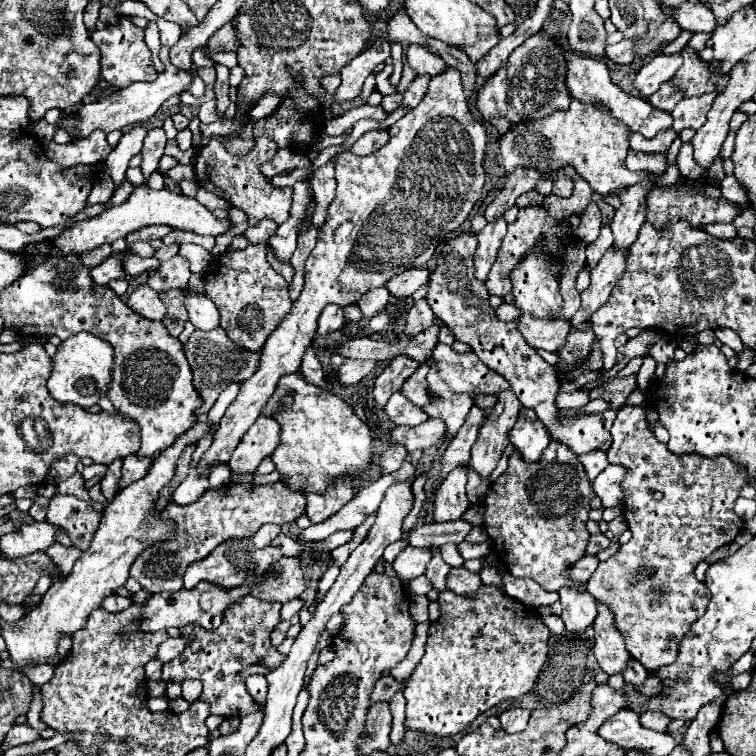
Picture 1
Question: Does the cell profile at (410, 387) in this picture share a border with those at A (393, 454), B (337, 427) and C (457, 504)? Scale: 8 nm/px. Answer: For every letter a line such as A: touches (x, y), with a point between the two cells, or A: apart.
A: apart
B: apart
C: apart

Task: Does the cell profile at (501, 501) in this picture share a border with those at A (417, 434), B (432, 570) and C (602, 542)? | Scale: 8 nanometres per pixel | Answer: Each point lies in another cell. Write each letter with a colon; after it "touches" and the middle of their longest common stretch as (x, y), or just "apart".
A: apart
B: apart
C: touches (587, 544)

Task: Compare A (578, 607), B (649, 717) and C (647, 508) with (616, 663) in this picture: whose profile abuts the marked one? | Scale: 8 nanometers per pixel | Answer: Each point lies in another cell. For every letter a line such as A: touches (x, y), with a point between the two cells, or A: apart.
A: touches (596, 614)
B: apart
C: touches (617, 629)

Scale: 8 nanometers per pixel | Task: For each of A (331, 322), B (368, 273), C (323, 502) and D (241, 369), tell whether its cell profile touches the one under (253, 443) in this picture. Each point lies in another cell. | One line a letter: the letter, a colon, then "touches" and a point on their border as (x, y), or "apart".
A: apart
B: touches (242, 437)
C: apart
D: apart

